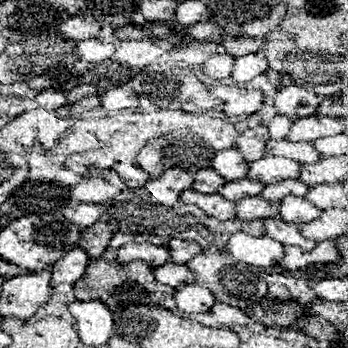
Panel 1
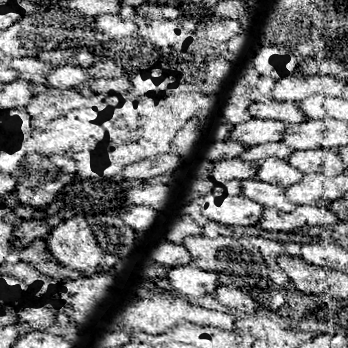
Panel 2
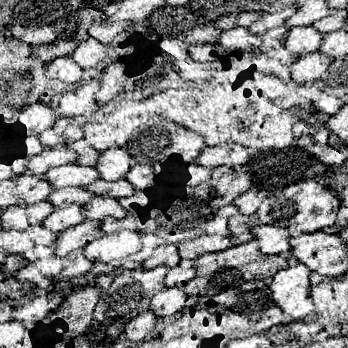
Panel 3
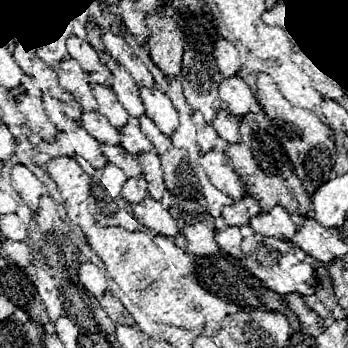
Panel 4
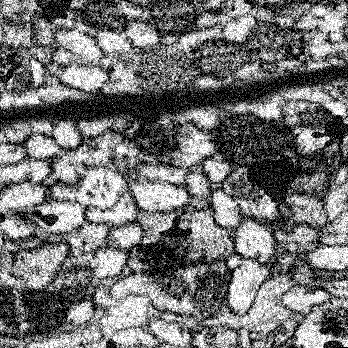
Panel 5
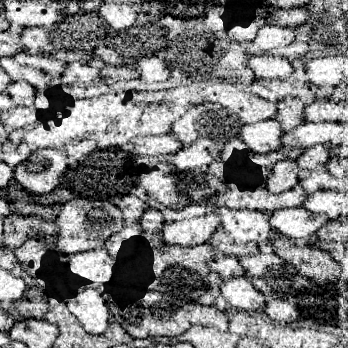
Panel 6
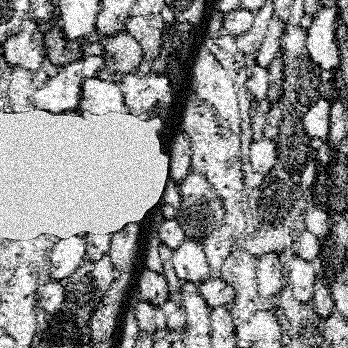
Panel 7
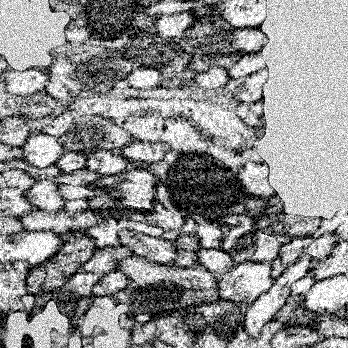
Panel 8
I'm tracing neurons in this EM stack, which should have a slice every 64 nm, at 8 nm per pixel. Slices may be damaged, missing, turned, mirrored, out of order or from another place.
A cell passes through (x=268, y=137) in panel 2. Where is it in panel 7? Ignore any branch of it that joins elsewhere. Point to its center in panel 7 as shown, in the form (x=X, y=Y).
(x=196, y=337)

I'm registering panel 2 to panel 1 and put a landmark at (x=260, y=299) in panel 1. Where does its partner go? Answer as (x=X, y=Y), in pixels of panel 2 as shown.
(x=260, y=284)

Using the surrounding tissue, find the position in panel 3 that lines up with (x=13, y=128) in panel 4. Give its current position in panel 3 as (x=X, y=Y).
(x=34, y=139)

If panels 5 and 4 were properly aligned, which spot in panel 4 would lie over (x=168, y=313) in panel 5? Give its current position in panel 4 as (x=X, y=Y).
(x=319, y=119)

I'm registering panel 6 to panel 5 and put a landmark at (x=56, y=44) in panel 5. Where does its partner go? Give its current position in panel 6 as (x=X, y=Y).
(x=287, y=43)

